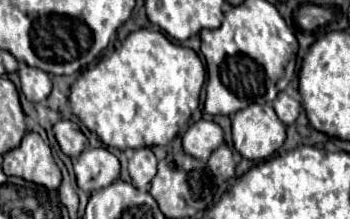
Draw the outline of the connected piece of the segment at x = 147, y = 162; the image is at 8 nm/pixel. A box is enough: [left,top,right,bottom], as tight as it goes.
[129,148,157,190]

